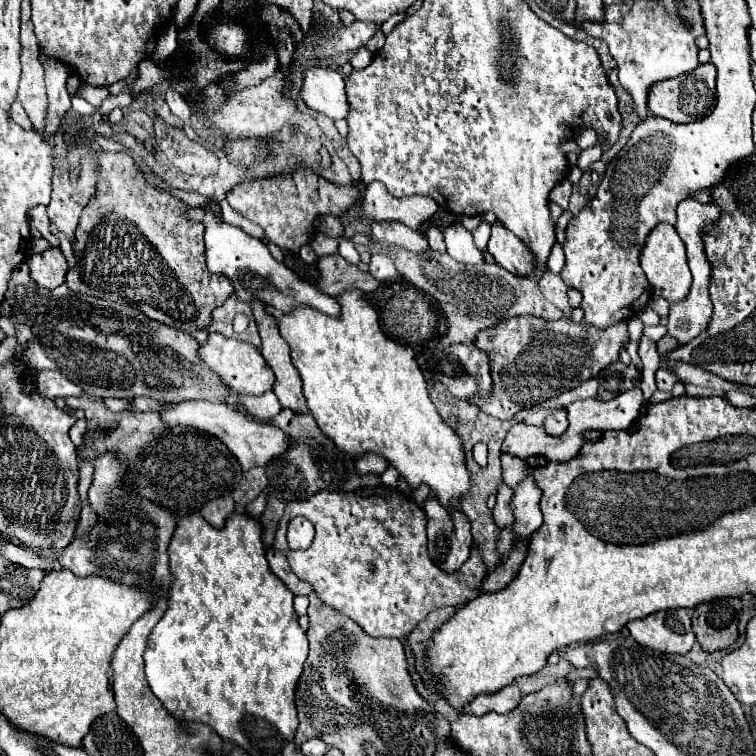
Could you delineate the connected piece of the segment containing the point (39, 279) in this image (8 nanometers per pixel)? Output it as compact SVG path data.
M51 247L41 255L31 255L27 259L31 269L31 279L43 289L55 289L65 283L65 273L69 269L59 247Z

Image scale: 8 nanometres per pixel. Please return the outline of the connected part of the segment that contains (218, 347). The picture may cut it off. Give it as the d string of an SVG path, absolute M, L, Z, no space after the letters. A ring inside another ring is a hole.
M209 333L209 339L199 345L199 357L235 393L263 395L265 391L273 389L275 373L271 371L271 367L267 365L267 361L263 359L263 355L259 353L259 349L255 345L249 345L249 343L245 345L245 343L237 341L237 339L227 339L221 333Z

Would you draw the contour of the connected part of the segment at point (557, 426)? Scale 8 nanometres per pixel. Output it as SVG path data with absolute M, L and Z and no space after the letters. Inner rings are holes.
M555 411L547 417L545 421L545 429L549 435L563 435L567 429L567 419L565 419L565 411Z

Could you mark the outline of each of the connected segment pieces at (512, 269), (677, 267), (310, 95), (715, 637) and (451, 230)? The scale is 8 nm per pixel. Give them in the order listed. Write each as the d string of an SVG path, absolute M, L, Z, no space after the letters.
M499 221L493 223L487 251L501 267L513 275L529 277L535 271L535 257L529 247L525 247L525 243L521 243L521 239L505 229Z
M659 223L647 237L647 243L641 251L641 267L653 287L653 295L667 299L669 303L683 301L689 295L689 285L691 285L691 273L685 257L685 245L681 237L677 237L677 231L673 225Z
M309 67L303 75L301 99L305 101L305 105L331 117L333 121L347 119L349 101L341 73L327 67Z
M739 597L713 599L693 609L691 623L703 651L711 653L711 651L727 649L737 641L739 611L741 611Z
M453 225L443 229L443 237L447 243L447 253L463 263L479 265L483 263L483 251L477 249L473 243L473 235L463 225Z

